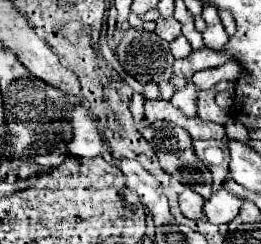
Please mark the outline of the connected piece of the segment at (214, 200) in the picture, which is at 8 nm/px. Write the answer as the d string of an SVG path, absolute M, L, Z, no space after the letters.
M219 189L205 203L205 217L209 219L209 223L215 223L215 225L231 223L237 217L241 205L243 205L243 199L241 197L229 193L225 189Z

